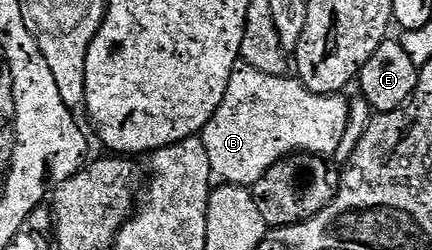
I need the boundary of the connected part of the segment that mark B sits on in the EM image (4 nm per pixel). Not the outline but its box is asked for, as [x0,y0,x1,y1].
[201,66,351,186]

